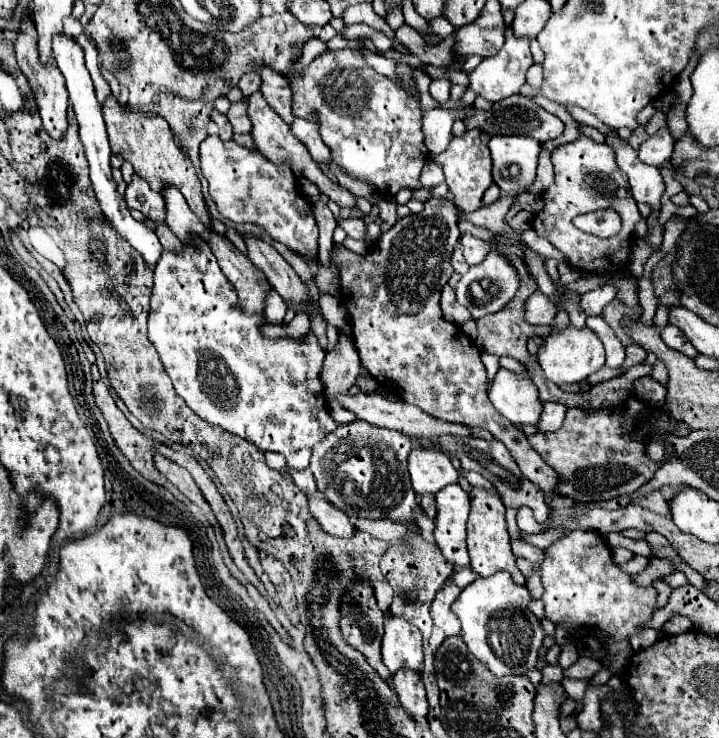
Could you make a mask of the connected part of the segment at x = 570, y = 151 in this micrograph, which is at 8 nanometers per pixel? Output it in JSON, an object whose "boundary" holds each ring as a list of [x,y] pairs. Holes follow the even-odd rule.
{"boundary":[[[580,135],[578,139],[566,145],[560,145],[552,151],[552,165],[554,165],[554,183],[542,195],[544,211],[540,211],[534,217],[534,223],[532,223],[534,231],[550,239],[550,243],[566,255],[568,263],[578,269],[584,269],[590,273],[596,273],[600,269],[616,271],[618,261],[614,261],[614,257],[624,257],[630,251],[634,225],[640,221],[640,211],[636,207],[636,201],[632,199],[628,179],[616,165],[614,151],[606,143],[596,143],[590,137]],[[608,207],[616,209],[622,217],[622,231],[618,235],[602,239],[590,233],[578,231],[572,225],[572,219],[576,215],[608,209]]]}

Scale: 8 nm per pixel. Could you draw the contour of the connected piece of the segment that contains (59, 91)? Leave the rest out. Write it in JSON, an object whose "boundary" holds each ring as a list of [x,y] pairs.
{"boundary":[[[24,17],[22,19],[22,25],[20,25],[20,31],[18,31],[18,39],[14,43],[14,51],[16,51],[16,59],[18,59],[18,67],[22,69],[22,73],[26,75],[32,91],[34,91],[34,97],[36,97],[36,103],[38,103],[38,109],[40,109],[40,117],[42,117],[42,123],[44,123],[44,129],[48,131],[48,135],[52,139],[60,139],[66,131],[66,109],[68,109],[68,91],[66,91],[66,83],[64,83],[64,75],[60,73],[60,69],[56,69],[56,65],[44,65],[40,61],[40,53],[38,53],[38,45],[36,45],[38,37],[36,37],[36,27],[34,27],[34,21],[32,17]]]}

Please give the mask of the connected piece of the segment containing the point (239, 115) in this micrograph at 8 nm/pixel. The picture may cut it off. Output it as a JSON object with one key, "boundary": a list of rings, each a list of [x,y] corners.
{"boundary":[[[240,101],[240,103],[232,103],[232,107],[228,111],[228,119],[234,127],[234,133],[250,133],[252,131],[252,123],[250,123],[246,107],[248,107],[248,103]]]}

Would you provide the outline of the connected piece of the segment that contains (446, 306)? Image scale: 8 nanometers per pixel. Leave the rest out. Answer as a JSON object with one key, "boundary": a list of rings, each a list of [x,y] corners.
{"boundary":[[[446,285],[446,287],[442,289],[440,305],[442,305],[444,319],[448,319],[448,321],[454,323],[454,325],[464,325],[464,323],[470,319],[468,309],[464,309],[464,307],[456,301],[456,293],[454,293],[454,289],[452,289],[450,285]]]}

